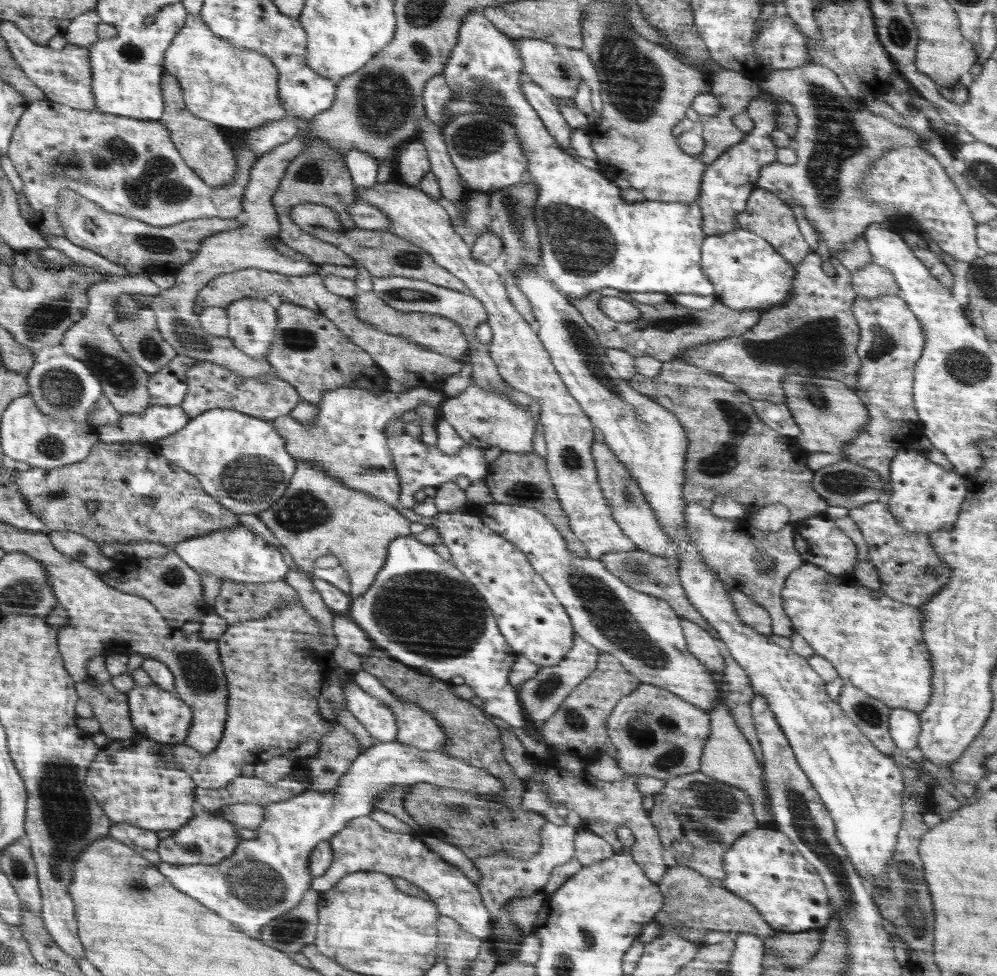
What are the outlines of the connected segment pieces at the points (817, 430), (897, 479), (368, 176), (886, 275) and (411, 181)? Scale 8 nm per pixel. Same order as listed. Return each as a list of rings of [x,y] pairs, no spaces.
[[[789,373],[783,378],[783,389],[786,396],[784,404],[801,430],[796,438],[804,451],[840,452],[843,446],[865,428],[869,421],[868,412],[860,402],[860,398],[843,382],[831,378]]]
[[[921,436],[920,440],[912,443],[906,450],[898,451],[894,460],[890,463],[890,480],[888,492],[891,493],[890,502],[887,504],[894,515],[906,530],[915,533],[928,533],[942,529],[951,529],[953,522],[956,522],[957,514],[964,502],[967,486],[965,478],[956,472],[946,472],[942,466],[927,459],[927,448],[933,448],[926,436]]]
[[[351,148],[344,156],[344,162],[350,173],[355,188],[372,188],[376,182],[376,174],[378,174],[377,158],[359,150],[359,148]]]
[[[870,264],[858,270],[851,276],[852,290],[855,298],[862,296],[866,300],[878,298],[878,296],[900,296],[895,290],[894,280],[890,270],[882,266]]]
[[[413,139],[400,146],[395,164],[395,172],[400,181],[416,188],[426,173],[431,171],[432,162],[423,143]]]

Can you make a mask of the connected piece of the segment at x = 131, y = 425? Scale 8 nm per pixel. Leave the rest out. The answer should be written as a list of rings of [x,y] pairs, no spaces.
[[[150,405],[140,415],[122,415],[118,424],[97,426],[99,440],[105,443],[154,443],[178,433],[191,420],[179,406]]]

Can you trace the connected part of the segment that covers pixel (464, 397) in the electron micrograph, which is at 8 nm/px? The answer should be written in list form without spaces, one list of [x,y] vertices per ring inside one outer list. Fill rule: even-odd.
[[[471,380],[462,393],[447,398],[439,412],[441,418],[452,425],[466,445],[482,447],[485,450],[488,447],[498,447],[501,451],[521,455],[533,451],[532,439],[536,421],[531,416],[529,407],[516,405],[507,394],[501,394],[497,390],[485,390]]]

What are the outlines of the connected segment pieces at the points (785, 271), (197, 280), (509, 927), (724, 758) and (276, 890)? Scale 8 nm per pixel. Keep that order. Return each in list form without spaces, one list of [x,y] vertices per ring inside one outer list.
[[[731,230],[716,236],[706,236],[702,246],[702,267],[715,286],[716,301],[736,311],[758,309],[770,311],[780,307],[792,293],[796,268],[760,235],[751,230]]]
[[[294,137],[291,141],[276,146],[271,152],[255,160],[250,172],[250,182],[243,194],[243,210],[241,215],[243,224],[239,228],[223,230],[214,236],[209,236],[201,242],[201,248],[197,256],[190,263],[182,266],[174,275],[175,286],[169,290],[150,297],[150,308],[158,318],[160,335],[174,348],[176,352],[189,359],[197,361],[215,362],[220,366],[226,366],[228,370],[234,370],[241,378],[258,378],[271,372],[273,366],[266,358],[250,358],[244,351],[234,347],[234,343],[226,337],[216,337],[204,331],[203,323],[199,316],[193,312],[196,300],[204,286],[224,274],[236,273],[246,268],[260,268],[284,274],[284,276],[309,276],[316,272],[316,266],[310,262],[295,261],[280,254],[269,244],[272,237],[276,237],[280,230],[272,197],[288,165],[305,152],[305,144],[300,137]]]
[[[547,822],[541,827],[541,849],[531,858],[516,858],[505,852],[495,852],[490,856],[479,856],[472,860],[474,866],[481,872],[478,889],[483,902],[492,918],[491,936],[486,938],[485,943],[490,943],[493,950],[506,947],[516,958],[517,948],[520,946],[519,930],[511,922],[505,906],[516,897],[531,897],[536,891],[542,891],[551,879],[551,873],[556,868],[574,858],[575,838],[578,829],[573,825],[557,825]]]
[[[718,697],[713,709],[709,712],[711,719],[711,734],[707,738],[706,749],[703,751],[702,757],[702,774],[714,778],[729,786],[741,788],[752,802],[754,809],[754,817],[756,821],[762,825],[768,822],[770,814],[766,810],[764,780],[762,780],[762,770],[752,747],[748,743],[748,739],[742,734],[740,727],[737,725],[736,718],[731,714],[731,710],[725,701],[725,698]]]
[[[396,740],[376,743],[369,749],[366,748],[366,751],[354,760],[348,772],[340,778],[337,790],[328,792],[310,790],[289,800],[264,807],[264,821],[255,829],[257,837],[252,840],[241,840],[233,856],[225,858],[220,864],[178,866],[162,860],[155,866],[177,890],[195,898],[210,910],[224,914],[224,918],[228,919],[238,930],[244,930],[246,934],[252,934],[254,938],[258,938],[258,932],[262,928],[266,928],[276,917],[283,916],[290,909],[294,909],[303,900],[304,893],[312,888],[314,877],[307,868],[310,866],[311,854],[320,841],[328,841],[356,818],[370,815],[375,810],[375,800],[383,792],[387,792],[388,787],[424,783],[436,787],[476,792],[485,797],[493,796],[495,792],[503,792],[505,788],[496,776],[488,774],[486,770],[464,764],[442,751],[422,751],[410,745],[400,744]]]

